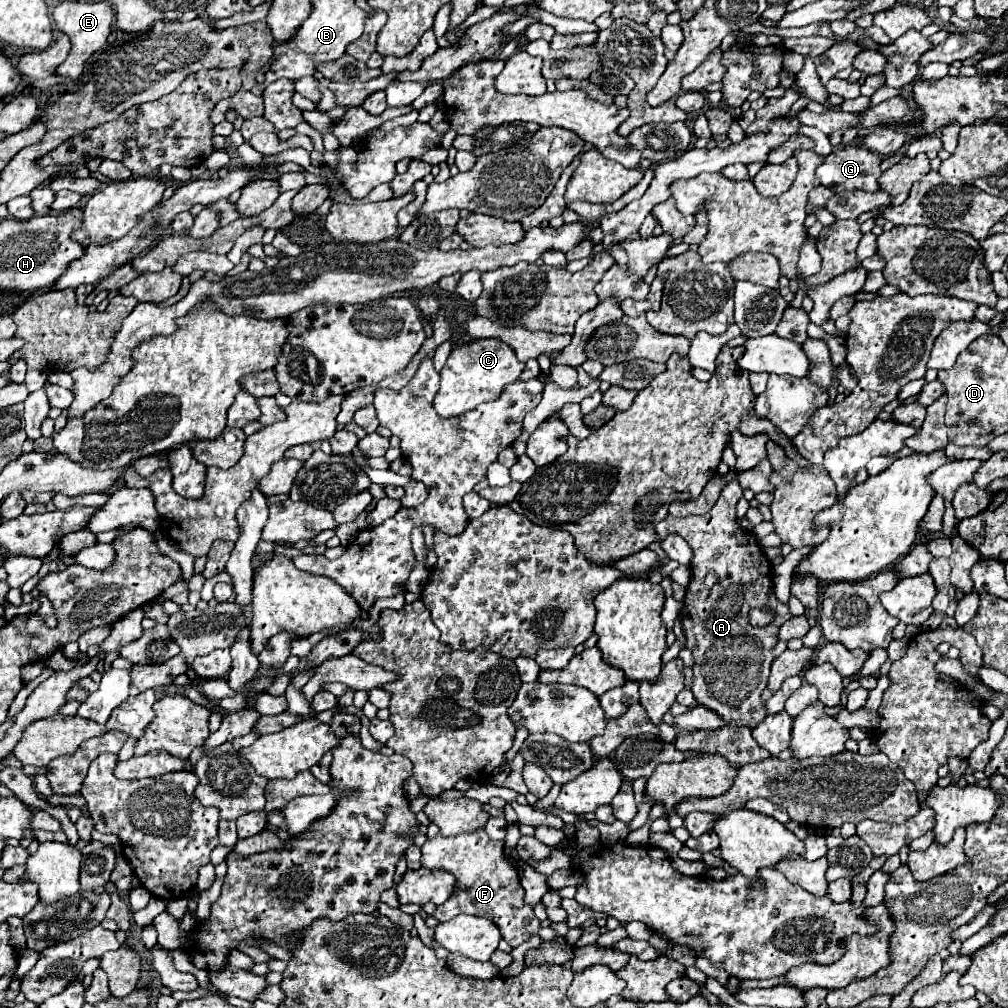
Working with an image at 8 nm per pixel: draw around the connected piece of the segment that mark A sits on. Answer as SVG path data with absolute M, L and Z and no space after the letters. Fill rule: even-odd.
M736 480L728 482L708 514L688 518L668 516L662 520L656 526L656 542L662 542L668 534L678 534L694 550L694 560L690 564L692 580L686 588L680 620L686 634L686 648L694 658L692 694L696 702L720 714L726 724L754 728L768 716L760 694L768 684L778 630L792 616L788 606L774 596L772 562L764 556L756 536L736 526L736 504L740 498L740 484ZM710 570L716 572L718 582L712 588L706 588L704 580ZM754 606L770 606L776 612L776 620L768 628L752 628L746 616Z

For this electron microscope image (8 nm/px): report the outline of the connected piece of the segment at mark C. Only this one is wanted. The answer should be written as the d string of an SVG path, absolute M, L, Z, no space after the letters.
M472 340L470 344L456 346L440 372L440 390L434 398L434 408L444 418L474 410L484 402L496 400L508 384L520 378L522 370L524 364L518 362L514 350L500 340Z

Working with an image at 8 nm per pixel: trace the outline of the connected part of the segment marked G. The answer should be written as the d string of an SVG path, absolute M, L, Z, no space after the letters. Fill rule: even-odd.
M838 146L834 152L818 166L816 176L820 184L832 192L852 192L852 190L878 190L878 178L882 158L860 146Z

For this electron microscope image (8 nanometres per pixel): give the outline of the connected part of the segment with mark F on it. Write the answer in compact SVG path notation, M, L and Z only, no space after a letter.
M476 830L474 834L460 834L454 838L436 834L422 846L420 862L424 868L444 868L454 872L458 878L458 886L452 896L444 904L436 906L433 916L439 922L448 921L458 914L490 918L500 928L502 938L514 948L530 940L530 936L540 930L540 920L534 916L532 906L526 906L522 900L524 888L520 886L518 868L508 864L502 840L490 840L484 830Z

